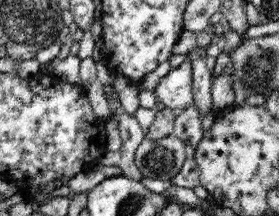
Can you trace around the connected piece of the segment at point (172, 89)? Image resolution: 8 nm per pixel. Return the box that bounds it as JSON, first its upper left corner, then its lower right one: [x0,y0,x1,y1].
[153,60,193,109]

